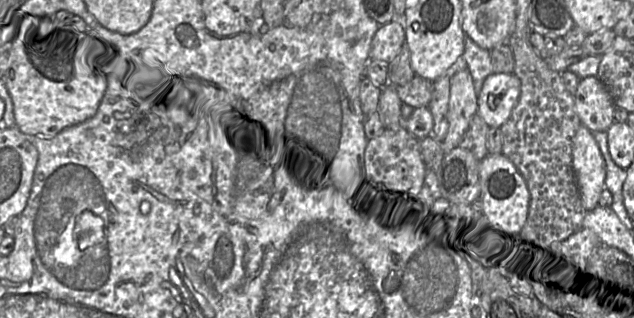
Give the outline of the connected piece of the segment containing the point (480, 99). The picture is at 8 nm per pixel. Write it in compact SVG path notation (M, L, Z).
M515 74L489 75L477 95L477 114L490 128L500 128L511 116L520 90L521 83Z

